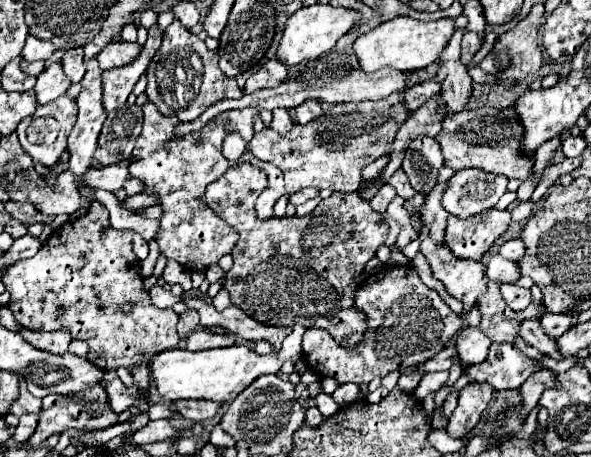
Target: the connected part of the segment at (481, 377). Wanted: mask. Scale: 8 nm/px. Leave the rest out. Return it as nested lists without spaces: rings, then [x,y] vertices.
[[[493,343],[487,361],[471,365],[465,373],[477,383],[489,383],[495,389],[519,389],[529,375],[543,369],[537,359],[525,357],[511,343]]]

